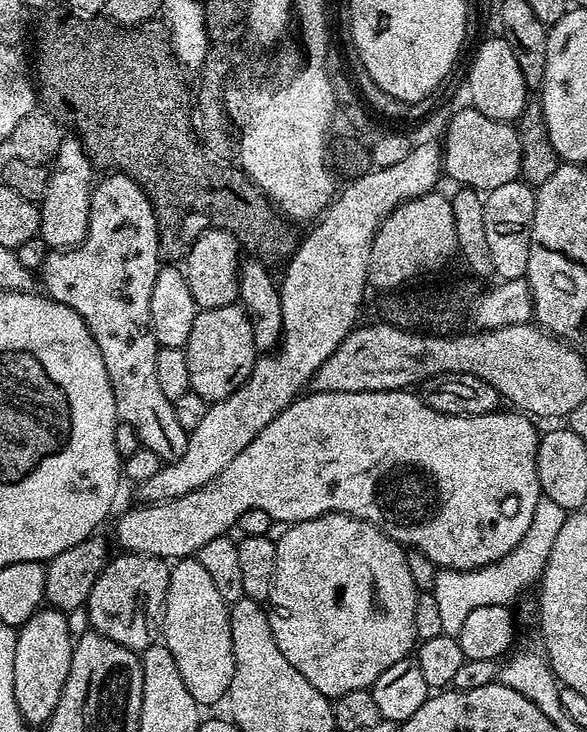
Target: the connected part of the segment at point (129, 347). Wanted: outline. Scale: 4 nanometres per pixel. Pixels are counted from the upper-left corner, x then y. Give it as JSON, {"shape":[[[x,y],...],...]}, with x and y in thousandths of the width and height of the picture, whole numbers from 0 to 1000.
{"shape":[[[184,238],[179,242],[157,258],[147,325],[135,339],[83,343],[75,362],[65,367],[65,383],[72,393],[75,388],[73,398],[87,408],[119,418],[119,423],[135,429],[160,467],[167,467],[174,495],[181,495],[203,578],[221,581],[228,593],[235,593],[240,608],[262,615],[274,631],[291,631],[310,626],[322,592],[303,578],[296,551],[276,538],[269,529],[269,510],[262,507],[262,484],[269,471],[256,440],[256,402],[262,402],[262,380],[276,365],[266,294],[252,268],[220,240]]]}

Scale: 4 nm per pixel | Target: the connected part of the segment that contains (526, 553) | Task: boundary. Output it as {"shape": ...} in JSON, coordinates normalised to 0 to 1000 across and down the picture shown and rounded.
{"shape":[[[922,680],[910,697],[910,708],[903,708],[903,724],[896,724],[889,740],[882,740],[882,746],[876,746],[869,757],[848,762],[848,768],[819,776],[801,779],[760,776],[744,780],[734,811],[746,822],[756,867],[782,870],[787,850],[794,850],[794,843],[806,833],[814,833],[814,828],[871,827],[872,820],[882,818],[905,798],[908,802],[927,781],[930,762],[937,760],[937,750],[944,746],[944,735],[951,735],[951,724],[957,724],[968,704],[957,691]]]}

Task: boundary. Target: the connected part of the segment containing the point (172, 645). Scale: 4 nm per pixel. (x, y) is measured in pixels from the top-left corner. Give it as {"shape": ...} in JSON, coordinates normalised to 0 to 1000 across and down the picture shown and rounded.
{"shape":[[[315,762],[302,765],[291,772],[286,783],[286,805],[283,806],[283,817],[279,818],[279,839],[276,843],[276,878],[286,884],[290,893],[296,893],[296,904],[303,904],[303,917],[310,921],[310,932],[317,932],[317,943],[324,943],[324,954],[330,954],[336,962],[353,964],[353,962],[368,962],[383,955],[388,949],[388,939],[392,937],[392,926],[399,926],[399,888],[392,877],[392,844],[388,843],[390,827],[382,824],[378,811],[371,811],[371,805],[365,802],[365,794],[359,792],[358,784],[348,775],[344,768],[337,768],[332,762]]]}

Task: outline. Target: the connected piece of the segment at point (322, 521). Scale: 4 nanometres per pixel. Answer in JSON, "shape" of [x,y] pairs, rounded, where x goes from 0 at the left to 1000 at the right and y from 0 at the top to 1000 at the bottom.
{"shape":[[[557,699],[554,705],[543,705],[533,710],[514,710],[499,716],[482,731],[480,738],[470,740],[470,777],[467,779],[467,801],[460,806],[453,821],[453,835],[460,861],[467,866],[467,877],[474,877],[474,888],[480,888],[480,899],[508,915],[549,949],[571,954],[583,948],[596,948],[596,943],[632,941],[634,934],[671,904],[697,900],[705,881],[710,878],[705,861],[705,822],[712,807],[705,791],[698,787],[698,775],[693,773],[693,753],[675,739],[664,736],[649,721],[637,720],[629,710],[613,710],[606,705],[591,705],[586,699]]]}

